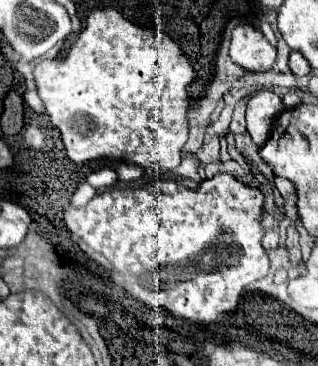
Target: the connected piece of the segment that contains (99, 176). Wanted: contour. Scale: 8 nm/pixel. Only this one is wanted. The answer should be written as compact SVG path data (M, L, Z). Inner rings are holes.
M104 166L104 168L96 170L96 172L92 172L92 174L88 176L88 182L90 182L94 188L98 188L98 190L110 188L110 186L116 182L116 172L114 172L114 168Z

